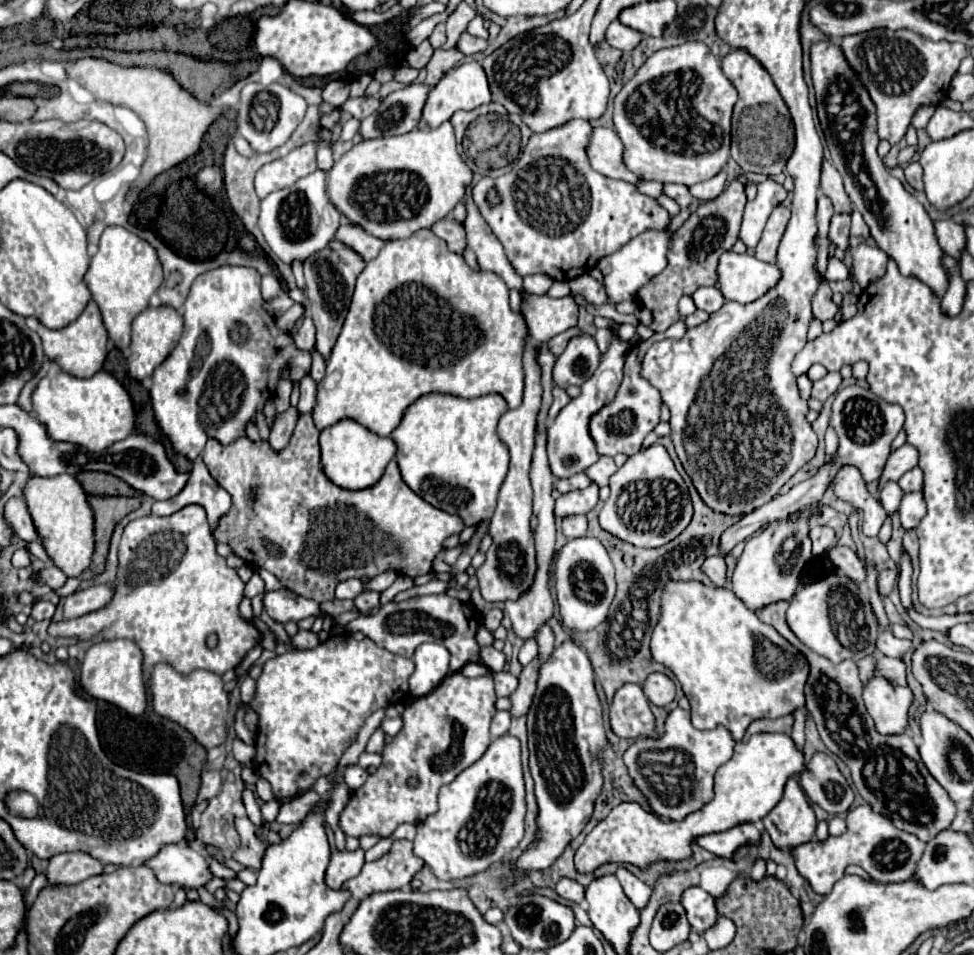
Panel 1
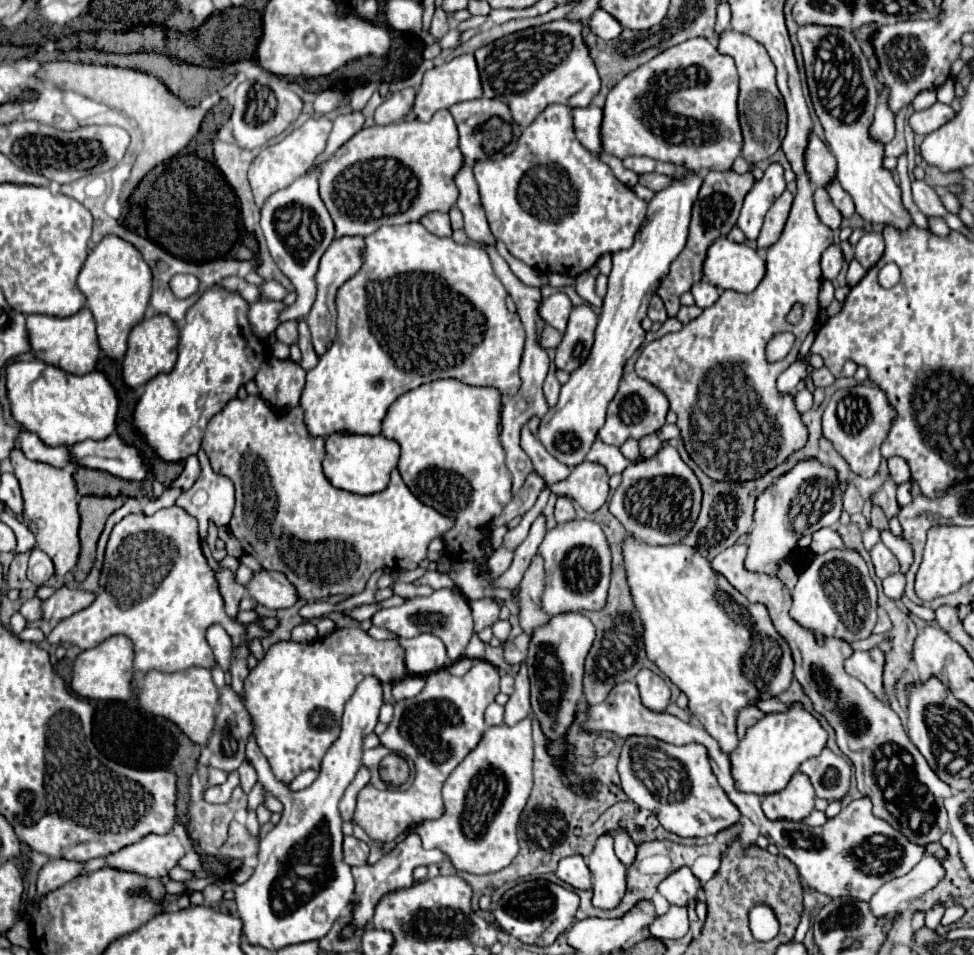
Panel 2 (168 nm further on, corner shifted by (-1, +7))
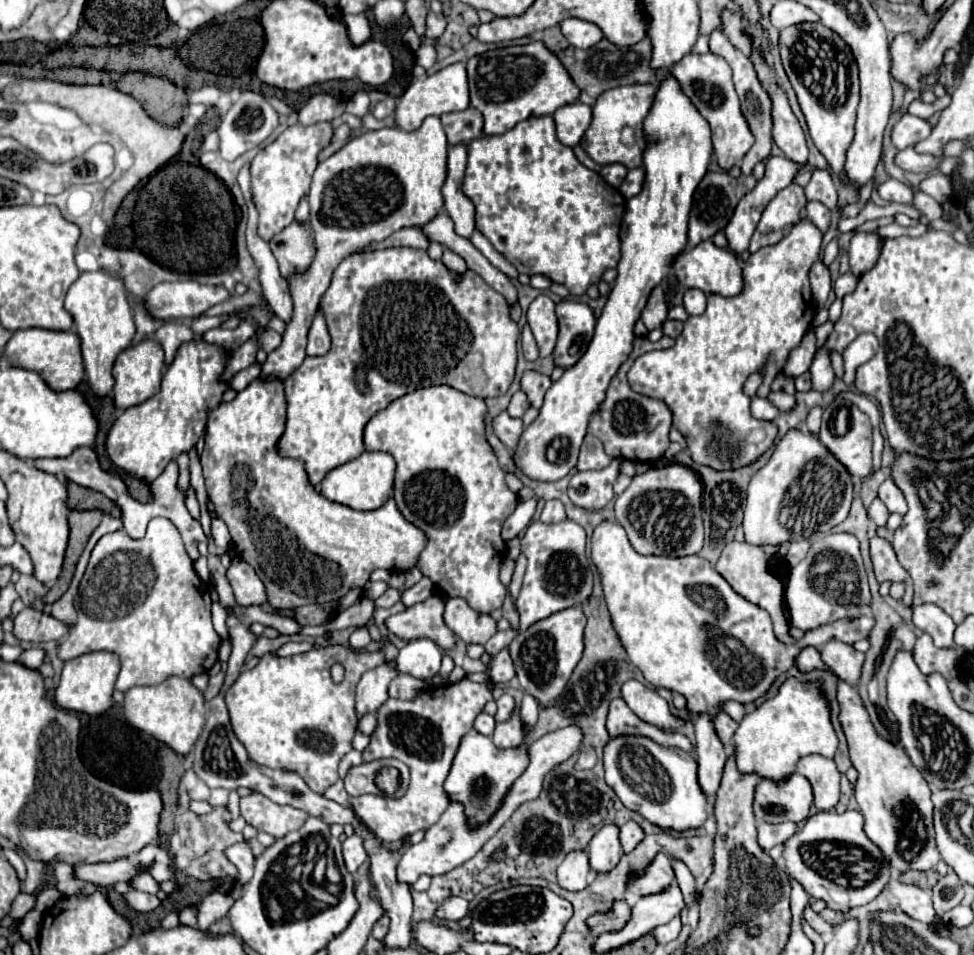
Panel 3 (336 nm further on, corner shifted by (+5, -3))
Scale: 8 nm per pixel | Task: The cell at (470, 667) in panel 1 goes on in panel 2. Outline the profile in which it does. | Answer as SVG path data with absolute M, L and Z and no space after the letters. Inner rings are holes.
M461 658L455 664L451 664L447 670L451 674L455 674L455 676L463 676L463 674L467 674L471 670L471 666L473 666L473 660L471 658Z

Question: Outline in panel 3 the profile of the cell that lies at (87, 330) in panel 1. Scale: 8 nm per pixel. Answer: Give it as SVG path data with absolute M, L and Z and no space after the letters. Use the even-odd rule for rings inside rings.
M43 328L15 330L9 342L5 344L3 356L9 360L11 366L19 366L41 374L45 384L55 392L77 388L85 372L81 370L81 350L77 350L77 338L73 338L73 332L53 332Z

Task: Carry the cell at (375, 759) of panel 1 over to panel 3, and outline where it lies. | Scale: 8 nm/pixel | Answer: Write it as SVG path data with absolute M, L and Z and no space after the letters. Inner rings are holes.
M390 758L379 759L375 762L367 762L361 766L355 766L347 772L345 776L345 790L349 792L349 796L361 796L361 794L378 794L379 788L375 786L375 776L379 774L379 770L384 766L396 768L401 777L400 789L396 792L396 797L401 797L407 791L410 782L409 768L403 762Z

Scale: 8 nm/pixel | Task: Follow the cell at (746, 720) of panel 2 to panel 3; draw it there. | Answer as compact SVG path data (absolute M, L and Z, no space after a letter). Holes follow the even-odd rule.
M725 712L715 714L715 716L711 718L711 722L713 722L713 728L715 728L719 740L723 742L723 746L725 746L727 752L731 754L731 752L733 752L733 742L731 742L731 740L733 740L733 732L737 730L737 722L735 722L729 714L725 714Z

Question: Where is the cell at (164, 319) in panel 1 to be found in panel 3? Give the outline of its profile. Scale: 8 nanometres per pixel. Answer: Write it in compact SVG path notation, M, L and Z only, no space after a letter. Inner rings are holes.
M143 340L137 346L129 346L125 352L119 354L115 366L113 366L113 402L117 410L127 410L131 406L143 404L145 400L153 398L159 392L161 378L165 372L165 362L161 354L161 346L157 346L155 340Z

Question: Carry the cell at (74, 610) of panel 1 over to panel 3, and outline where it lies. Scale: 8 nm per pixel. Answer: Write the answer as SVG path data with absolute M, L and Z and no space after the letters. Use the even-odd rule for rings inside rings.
M25 608L21 610L15 618L13 618L13 634L19 640L25 642L33 642L33 644L41 644L41 642L49 642L49 640L61 640L67 636L67 626L59 620L55 620L53 616L47 616L43 612L37 612L33 608Z

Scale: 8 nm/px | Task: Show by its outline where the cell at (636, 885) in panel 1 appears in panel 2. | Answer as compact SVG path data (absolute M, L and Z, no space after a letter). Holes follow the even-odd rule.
M621 830L615 834L615 854L623 862L623 866L631 866L637 854L637 846L631 842L631 838Z

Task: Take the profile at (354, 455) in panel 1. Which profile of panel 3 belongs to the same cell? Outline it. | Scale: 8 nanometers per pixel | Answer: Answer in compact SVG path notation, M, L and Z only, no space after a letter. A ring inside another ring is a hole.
M363 452L355 460L331 470L323 478L319 490L331 502L349 506L353 510L377 510L391 498L393 474L395 474L395 460L391 454L387 454L387 452Z

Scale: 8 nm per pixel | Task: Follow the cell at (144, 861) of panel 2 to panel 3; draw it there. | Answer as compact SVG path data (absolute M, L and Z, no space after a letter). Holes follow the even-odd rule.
M149 844L141 852L129 856L129 858L117 860L117 862L73 866L73 874L75 874L75 878L79 878L83 882L93 882L93 884L99 884L103 888L109 888L115 882L123 882L125 878L133 878L133 874L141 872L139 866L141 864L151 864L157 850L159 848L155 844Z

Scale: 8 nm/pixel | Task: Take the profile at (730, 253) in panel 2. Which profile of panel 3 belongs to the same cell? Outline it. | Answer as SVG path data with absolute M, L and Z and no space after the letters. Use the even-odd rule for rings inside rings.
M711 240L699 242L697 246L685 248L683 252L679 252L671 262L671 270L673 270L675 278L679 280L679 284L683 284L685 288L697 288L705 294L721 294L725 298L737 296L743 286L741 266L737 264L735 254L725 248L717 248Z

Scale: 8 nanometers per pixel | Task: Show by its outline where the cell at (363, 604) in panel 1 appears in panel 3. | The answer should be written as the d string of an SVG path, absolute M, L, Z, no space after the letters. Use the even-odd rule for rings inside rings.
M389 588L381 598L375 600L375 606L391 608L395 602L399 602L399 598L401 598L401 590L397 590L397 588Z

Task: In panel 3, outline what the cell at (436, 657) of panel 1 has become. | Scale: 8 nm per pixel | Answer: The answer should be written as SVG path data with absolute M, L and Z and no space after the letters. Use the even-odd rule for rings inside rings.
M417 638L407 642L399 650L397 670L401 674L409 674L413 678L433 678L441 666L441 648L429 638Z

